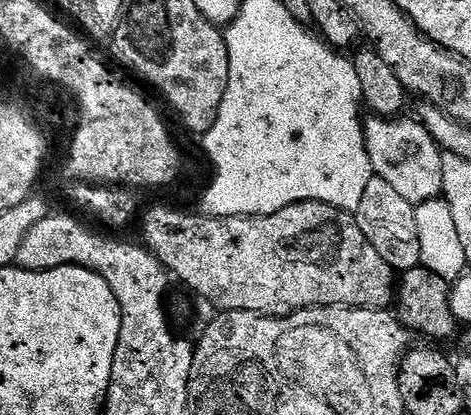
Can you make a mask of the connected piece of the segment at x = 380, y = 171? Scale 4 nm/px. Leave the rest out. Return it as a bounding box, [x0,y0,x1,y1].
[364,115,442,206]

